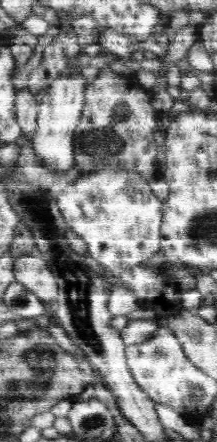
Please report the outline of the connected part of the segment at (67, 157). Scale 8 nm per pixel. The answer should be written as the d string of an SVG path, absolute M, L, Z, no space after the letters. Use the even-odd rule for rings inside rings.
M69 68L59 74L48 86L47 96L43 97L38 109L36 129L31 146L41 162L55 172L69 171L76 167L74 162L74 133L83 115L84 89L89 84L79 69Z

